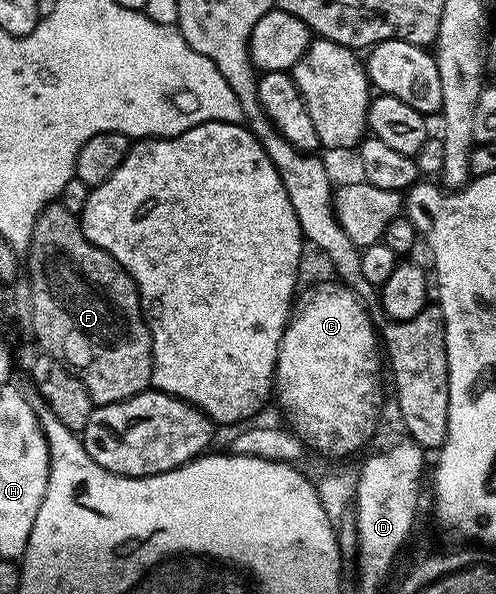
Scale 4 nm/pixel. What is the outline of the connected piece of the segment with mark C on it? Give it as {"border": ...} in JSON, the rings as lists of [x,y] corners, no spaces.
{"border":[[[329,281],[314,284],[312,287],[305,287],[295,296],[292,310],[288,316],[288,325],[284,329],[284,336],[278,349],[276,358],[276,377],[274,380],[275,398],[280,398],[280,407],[288,414],[287,426],[300,436],[305,448],[309,452],[320,457],[326,457],[332,461],[343,460],[345,457],[355,456],[372,439],[372,434],[376,431],[376,426],[382,423],[380,397],[380,363],[382,367],[382,343],[378,338],[378,327],[375,327],[373,316],[360,304],[359,297],[356,296],[349,287],[345,287],[339,281]]]}

